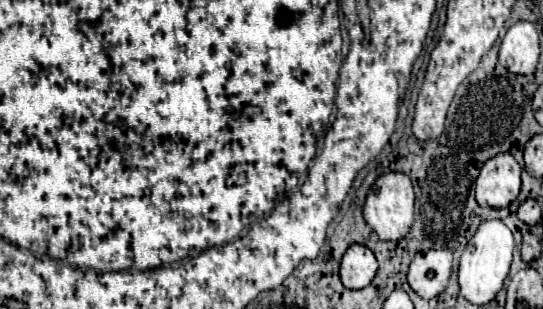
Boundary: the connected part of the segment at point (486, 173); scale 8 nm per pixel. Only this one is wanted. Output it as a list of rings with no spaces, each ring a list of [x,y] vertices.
[[[512,154],[488,160],[476,178],[476,200],[480,206],[504,208],[520,192],[520,166]]]

